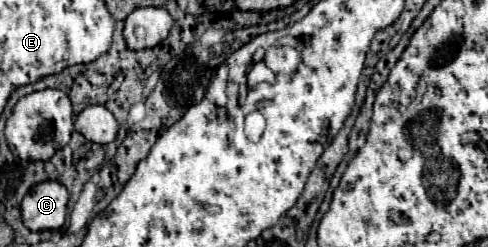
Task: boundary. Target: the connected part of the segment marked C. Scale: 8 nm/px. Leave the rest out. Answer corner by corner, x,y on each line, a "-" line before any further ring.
43,181
35,185
21,203
23,223
31,231
61,229
67,217
69,193
59,181

